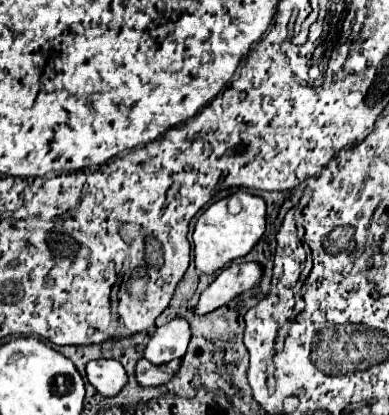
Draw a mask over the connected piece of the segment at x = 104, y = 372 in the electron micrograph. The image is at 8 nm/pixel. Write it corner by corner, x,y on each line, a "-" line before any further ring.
104,358
90,360
86,364
86,378
102,396
116,396
128,382
122,364
118,360
104,360

